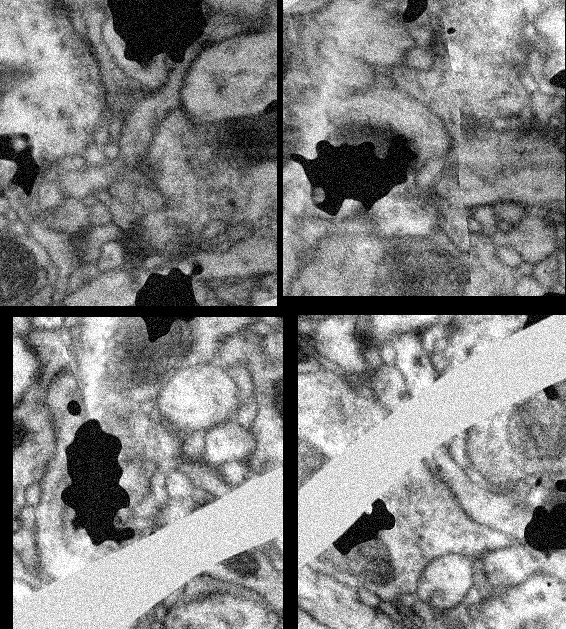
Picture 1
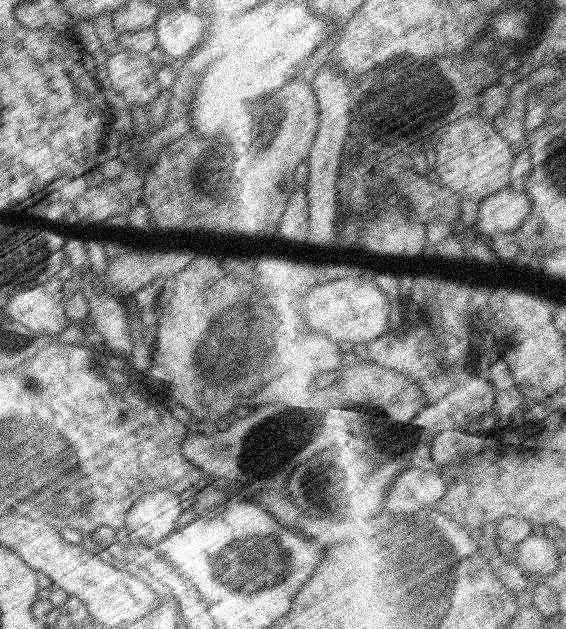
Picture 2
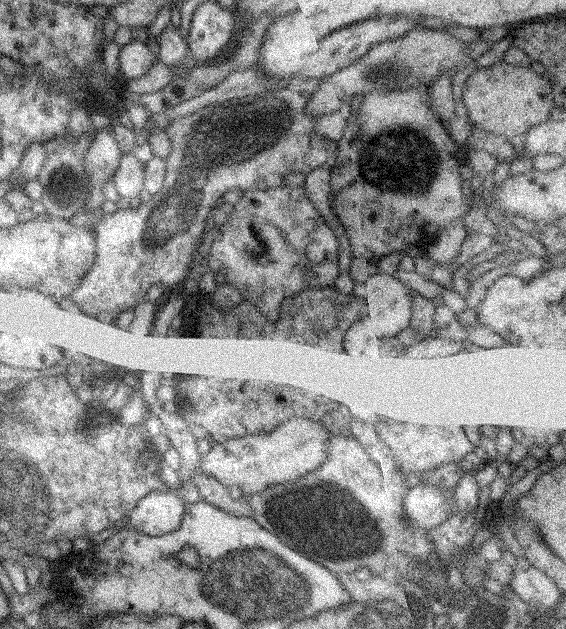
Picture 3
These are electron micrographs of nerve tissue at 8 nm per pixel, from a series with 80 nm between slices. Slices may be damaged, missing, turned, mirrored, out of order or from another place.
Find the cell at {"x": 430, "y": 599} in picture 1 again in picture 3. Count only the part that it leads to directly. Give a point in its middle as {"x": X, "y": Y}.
{"x": 158, "y": 512}

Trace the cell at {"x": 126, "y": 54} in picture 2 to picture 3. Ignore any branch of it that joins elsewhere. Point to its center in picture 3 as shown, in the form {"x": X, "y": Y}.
{"x": 135, "y": 59}

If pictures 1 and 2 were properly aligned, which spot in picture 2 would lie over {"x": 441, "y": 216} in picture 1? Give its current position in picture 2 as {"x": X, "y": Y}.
{"x": 435, "y": 489}

